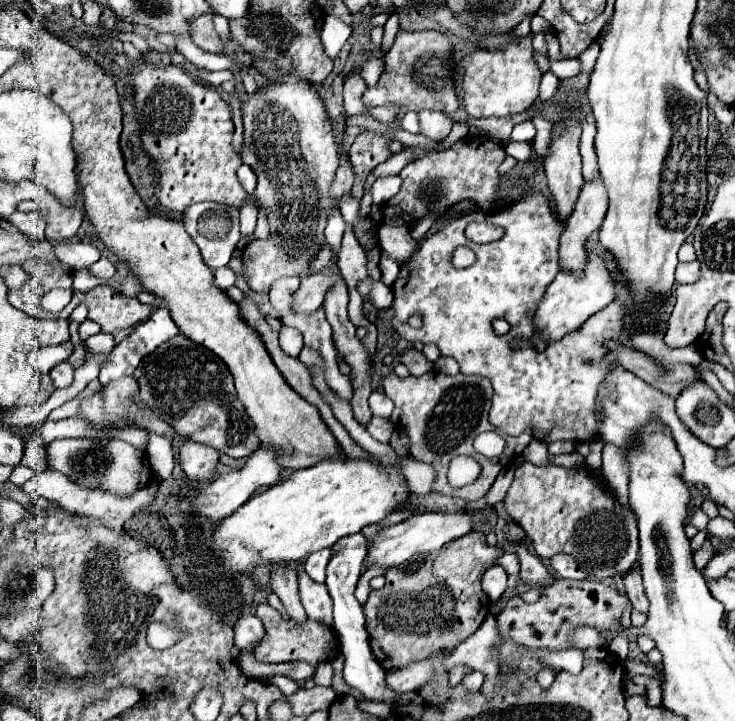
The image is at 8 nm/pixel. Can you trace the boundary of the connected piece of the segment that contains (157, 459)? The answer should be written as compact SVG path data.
M149 433L149 437L151 437L151 449L147 451L149 465L161 479L167 479L173 471L173 461L175 461L171 441L153 433Z

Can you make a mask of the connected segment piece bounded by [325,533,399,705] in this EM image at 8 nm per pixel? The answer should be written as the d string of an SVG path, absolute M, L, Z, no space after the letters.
M355 533L351 537L343 537L343 541L337 541L333 547L333 557L327 565L327 589L331 593L331 599L335 603L333 607L333 629L339 635L341 653L345 657L343 665L343 679L349 687L355 687L359 693L363 693L369 701L381 701L381 703L395 703L399 701L397 693L389 689L385 681L385 669L379 667L375 661L371 647L369 647L369 635L365 629L365 613L361 603L355 599L353 591L361 577L361 567L367 557L367 539L363 533Z

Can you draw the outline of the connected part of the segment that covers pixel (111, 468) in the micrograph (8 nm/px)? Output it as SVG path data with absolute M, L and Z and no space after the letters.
M61 439L47 447L47 463L51 469L67 475L83 487L111 489L117 495L129 495L145 487L151 479L151 471L145 463L145 451L137 449L121 439L91 441L91 439Z

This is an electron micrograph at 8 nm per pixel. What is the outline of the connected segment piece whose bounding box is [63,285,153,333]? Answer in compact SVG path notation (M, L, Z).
M99 285L87 293L73 291L71 303L63 309L63 317L69 317L81 301L89 307L89 319L97 321L105 333L135 327L139 321L145 321L153 309L153 305L143 305L139 299L123 297L121 293L115 293L115 289Z

